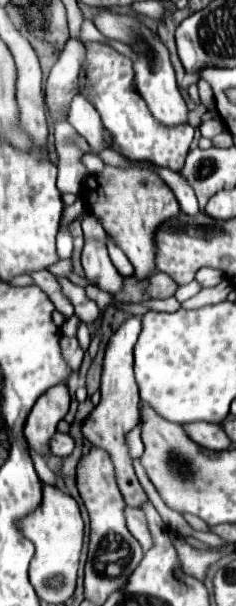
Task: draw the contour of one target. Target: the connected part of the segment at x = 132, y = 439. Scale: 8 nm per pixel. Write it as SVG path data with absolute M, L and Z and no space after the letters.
M137 429L127 435L127 441L129 441L129 449L131 449L131 457L133 459L137 459L137 457L143 455L143 443L141 443L141 439L135 433L137 433Z

